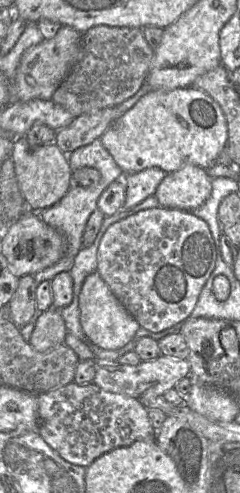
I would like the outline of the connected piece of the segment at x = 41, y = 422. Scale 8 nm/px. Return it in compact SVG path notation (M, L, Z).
M74 381L57 389L37 396L38 425L37 432L44 441L69 463L87 469L103 454L135 441L156 442L157 431L153 428L148 410L137 398L111 393L95 383L77 384Z

